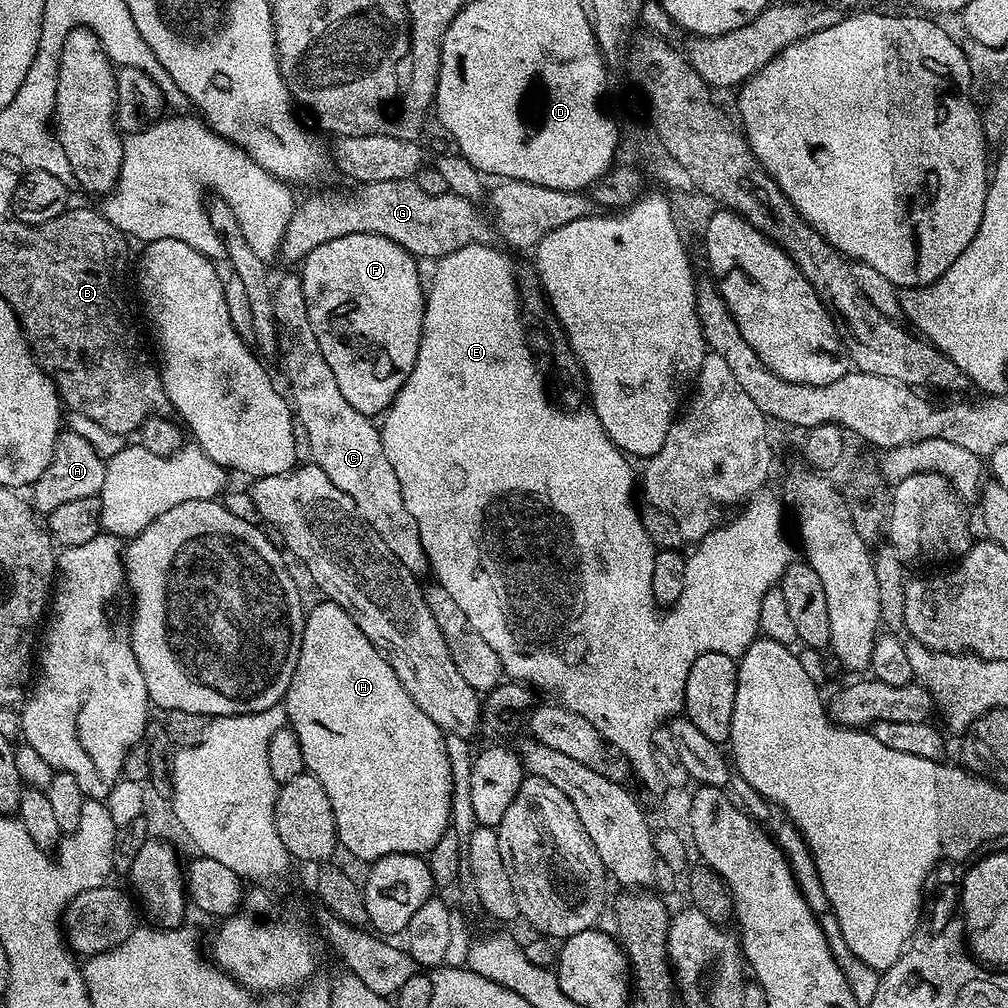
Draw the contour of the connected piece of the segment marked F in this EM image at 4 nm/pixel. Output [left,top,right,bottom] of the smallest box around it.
[298,234,426,418]

